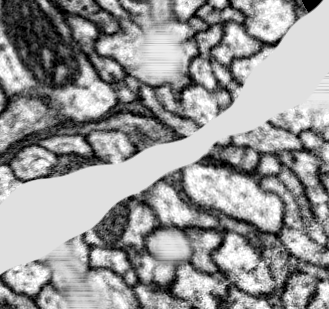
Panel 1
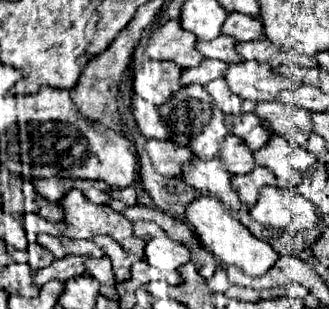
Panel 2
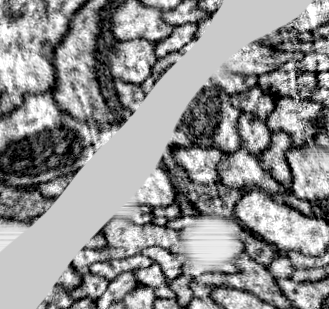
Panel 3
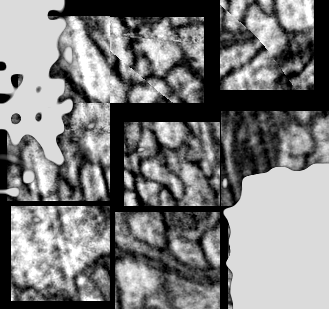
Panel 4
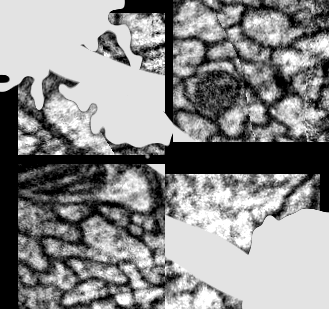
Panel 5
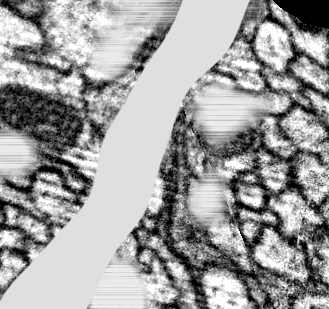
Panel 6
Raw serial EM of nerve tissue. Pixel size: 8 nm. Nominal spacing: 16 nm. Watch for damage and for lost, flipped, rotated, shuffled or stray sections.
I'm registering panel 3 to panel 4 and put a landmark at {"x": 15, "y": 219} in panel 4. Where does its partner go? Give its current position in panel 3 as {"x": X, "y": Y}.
{"x": 32, "y": 64}

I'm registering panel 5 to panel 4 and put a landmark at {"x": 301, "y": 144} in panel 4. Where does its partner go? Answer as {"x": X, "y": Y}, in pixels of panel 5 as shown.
{"x": 204, "y": 297}

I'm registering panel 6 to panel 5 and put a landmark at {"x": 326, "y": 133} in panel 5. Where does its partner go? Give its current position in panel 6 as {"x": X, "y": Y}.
{"x": 319, "y": 244}

